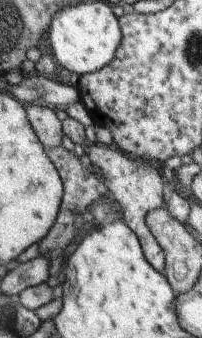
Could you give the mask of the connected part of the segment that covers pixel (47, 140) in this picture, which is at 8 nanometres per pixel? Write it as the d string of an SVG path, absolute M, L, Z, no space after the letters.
M25 104L30 123L37 132L38 139L46 149L54 149L62 144L63 121L58 118L57 110L51 106Z

